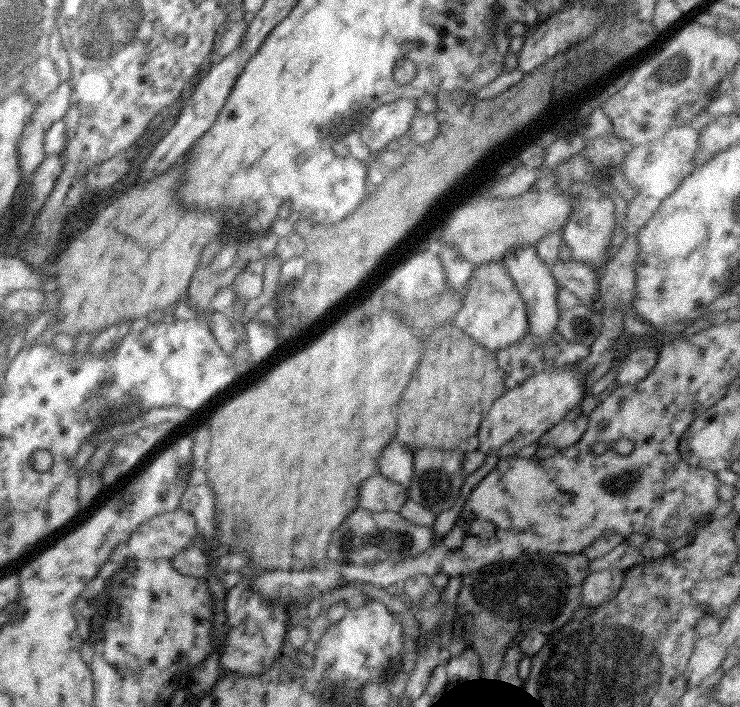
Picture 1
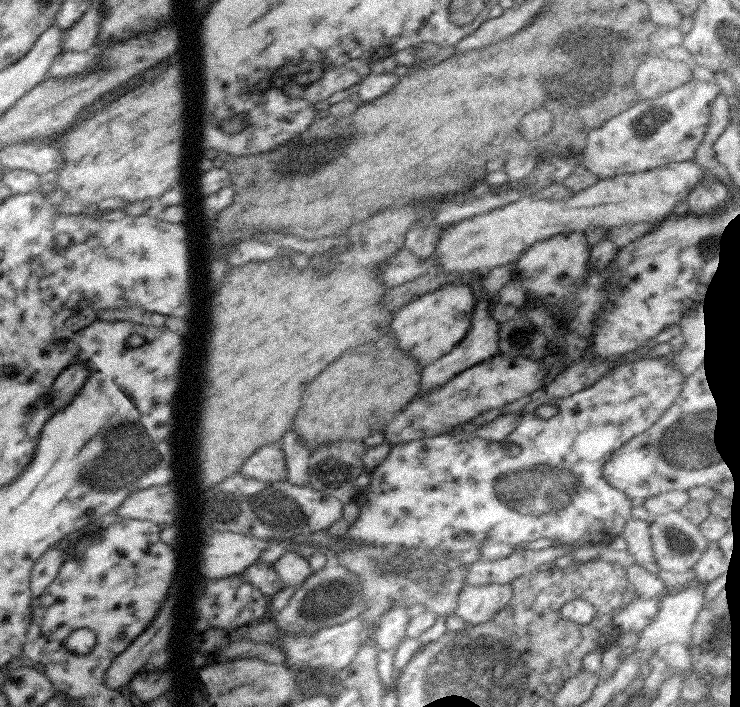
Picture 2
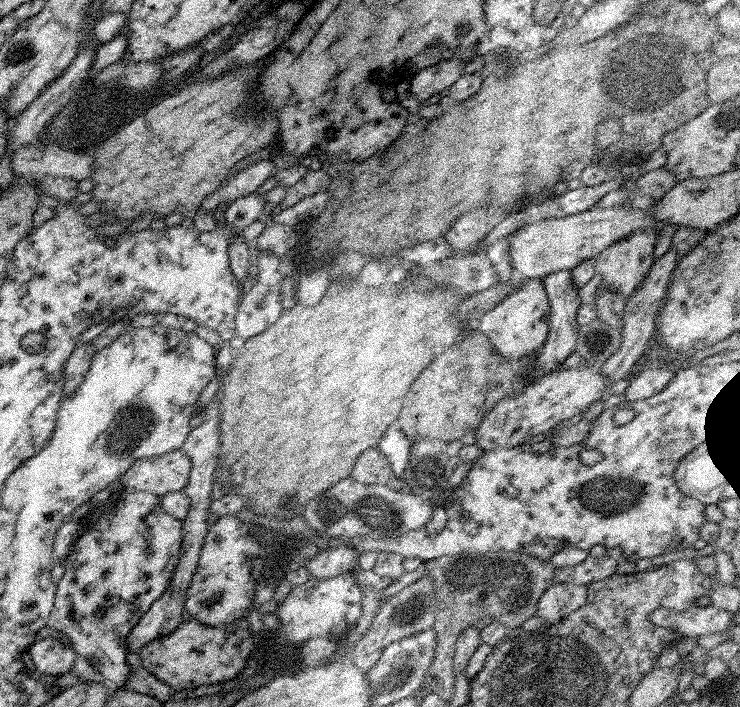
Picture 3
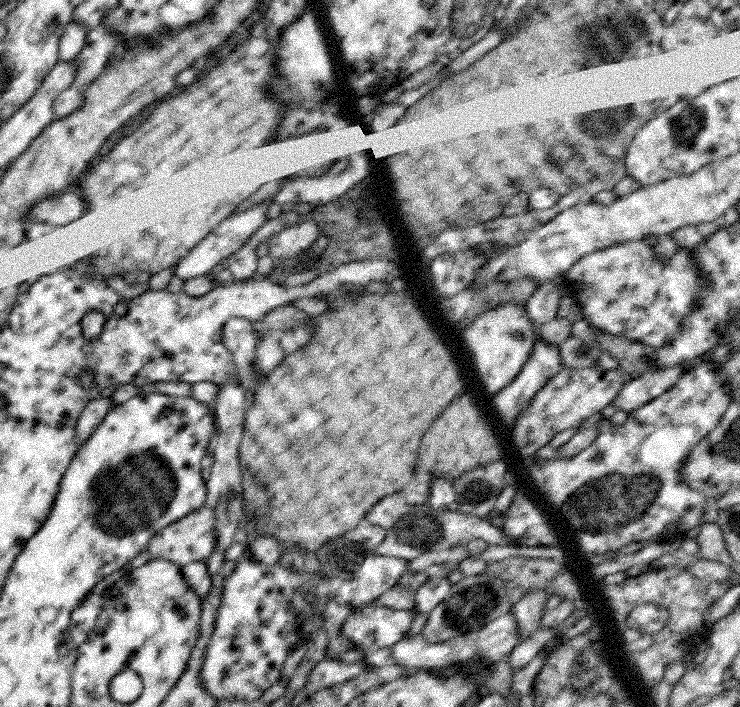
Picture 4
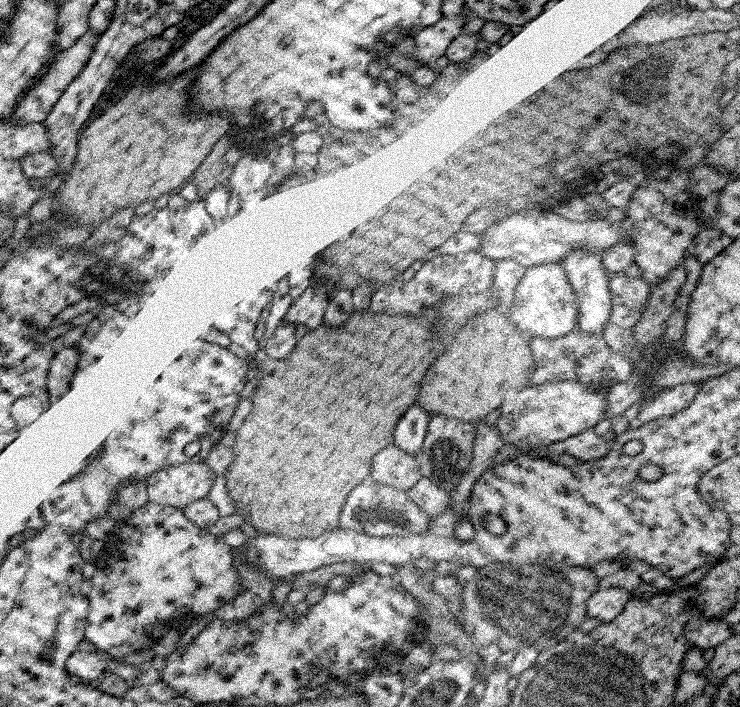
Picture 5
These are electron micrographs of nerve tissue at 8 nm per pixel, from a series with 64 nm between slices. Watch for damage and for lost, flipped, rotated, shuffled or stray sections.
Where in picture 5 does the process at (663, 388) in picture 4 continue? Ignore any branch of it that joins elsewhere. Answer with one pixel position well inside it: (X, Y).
(670, 402)

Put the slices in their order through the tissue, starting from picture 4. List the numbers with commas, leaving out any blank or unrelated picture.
4, 2, 3, 1, 5

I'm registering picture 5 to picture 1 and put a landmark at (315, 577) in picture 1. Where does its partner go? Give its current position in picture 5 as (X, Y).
(321, 546)

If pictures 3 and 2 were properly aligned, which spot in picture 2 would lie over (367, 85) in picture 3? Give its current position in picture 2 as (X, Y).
(270, 81)

